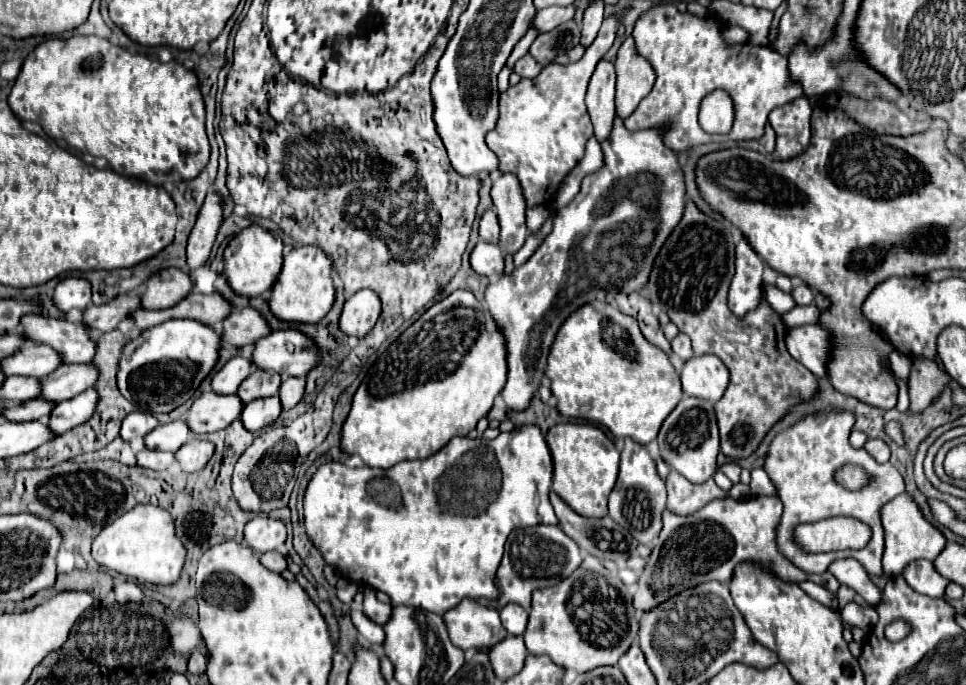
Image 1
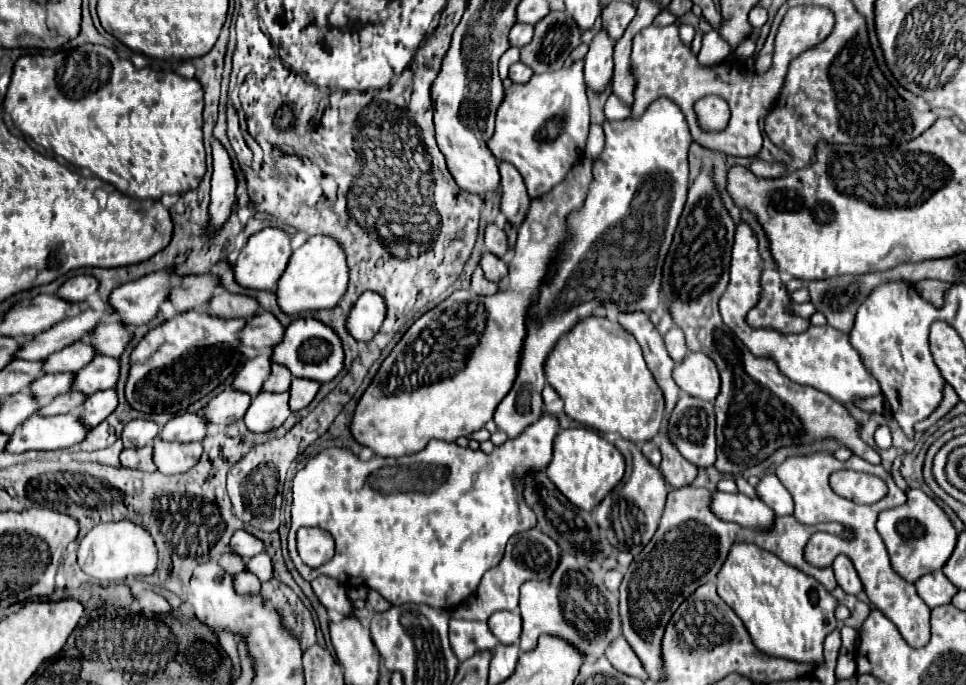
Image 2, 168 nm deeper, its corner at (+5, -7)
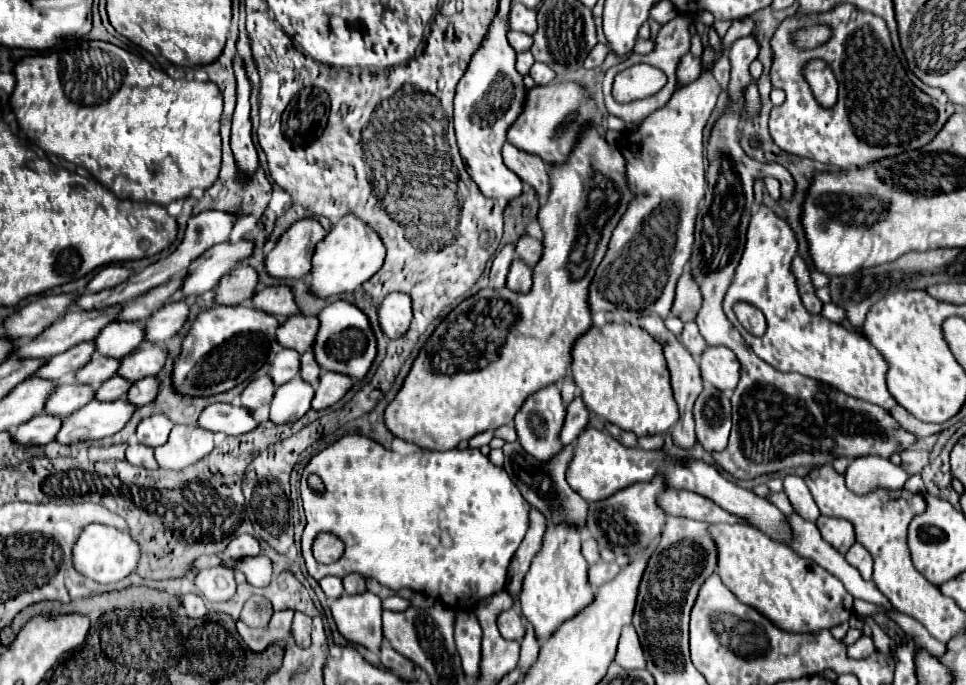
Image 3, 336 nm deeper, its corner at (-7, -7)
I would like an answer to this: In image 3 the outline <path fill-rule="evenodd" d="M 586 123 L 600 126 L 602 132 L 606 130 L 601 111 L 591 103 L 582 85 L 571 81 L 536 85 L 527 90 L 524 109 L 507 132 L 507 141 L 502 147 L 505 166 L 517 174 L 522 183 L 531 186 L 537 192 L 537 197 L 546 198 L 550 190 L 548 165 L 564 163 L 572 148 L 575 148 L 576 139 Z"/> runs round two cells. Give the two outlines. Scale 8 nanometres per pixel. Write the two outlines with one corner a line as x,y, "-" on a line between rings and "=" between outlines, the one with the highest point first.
571,81
550,83
547,86
536,85
527,90
524,109
509,128
507,142
516,146
516,149
540,156
547,165
564,163
565,158
568,158
572,152
572,148
575,148
576,139
586,123
600,126
602,132
606,130
603,126
605,119
601,111
591,103
582,85
=
506,141
502,147
502,157
505,166
517,174
522,183
531,186
537,192
537,197
544,199
549,195
548,165
540,156
516,149
516,146

